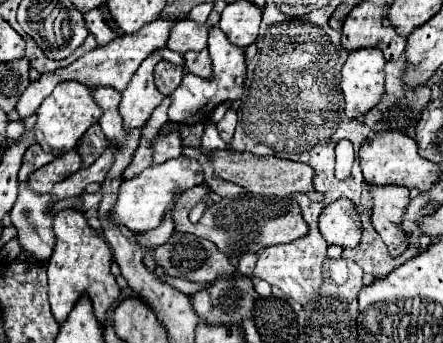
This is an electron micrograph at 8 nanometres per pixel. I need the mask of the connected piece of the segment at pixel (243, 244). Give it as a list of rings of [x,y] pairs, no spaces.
[[[198,184],[184,192],[178,202],[172,208],[174,226],[178,232],[190,232],[200,238],[208,238],[218,246],[220,252],[226,256],[230,254],[242,254],[242,252],[258,252],[272,244],[282,244],[290,240],[298,240],[308,232],[308,224],[302,220],[298,206],[292,200],[280,200],[280,198],[260,198],[252,194],[222,198],[220,202],[212,202],[206,206],[202,218],[198,222],[190,222],[188,214],[196,204],[204,204],[206,196],[212,194],[212,188],[208,184]]]

